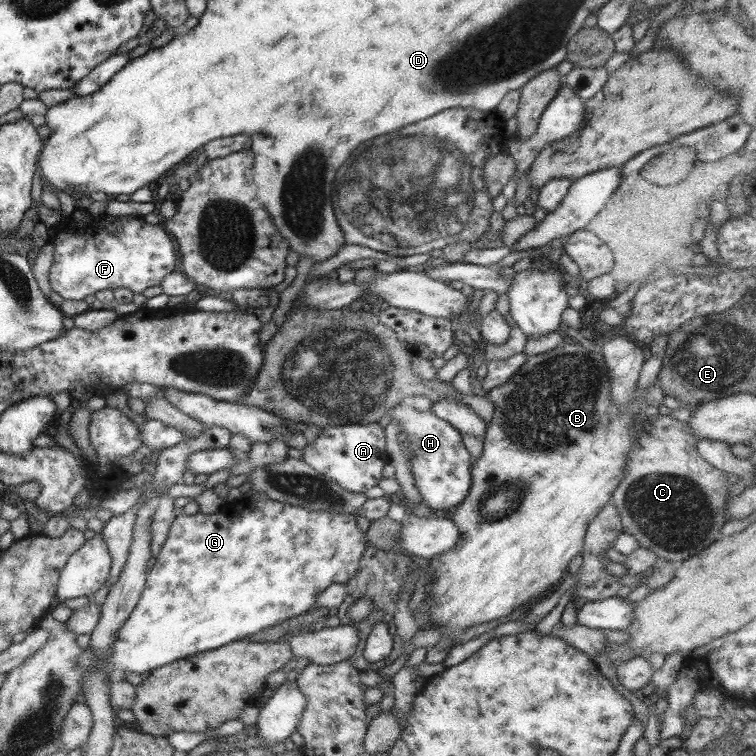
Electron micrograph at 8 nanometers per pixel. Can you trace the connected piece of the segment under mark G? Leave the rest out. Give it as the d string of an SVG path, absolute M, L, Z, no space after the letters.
M252 495L234 502L227 500L213 514L201 514L199 512L193 515L178 514L169 527L169 532L165 541L163 541L163 545L161 545L161 549L159 549L159 553L157 553L153 567L146 574L144 590L138 598L136 606L128 615L127 620L123 622L119 633L116 634L116 640L112 640L112 644L104 652L98 666L110 675L110 681L124 681L123 674L140 674L143 676L155 670L155 668L191 657L193 654L219 649L221 646L241 641L243 638L261 630L272 628L283 620L299 617L313 608L317 596L329 585L347 583L355 575L355 571L359 569L359 559L361 559L362 552L367 545L367 537L359 530L355 518L351 514L311 512L305 510L305 508L291 506L271 499L258 500Z

